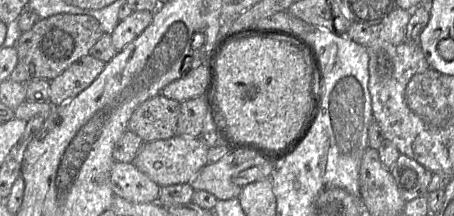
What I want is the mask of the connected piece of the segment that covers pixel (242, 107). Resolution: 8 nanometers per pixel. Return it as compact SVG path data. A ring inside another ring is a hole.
M286 36L232 40L217 51L213 67L212 105L228 140L278 150L296 137L311 108L312 67L303 46Z

